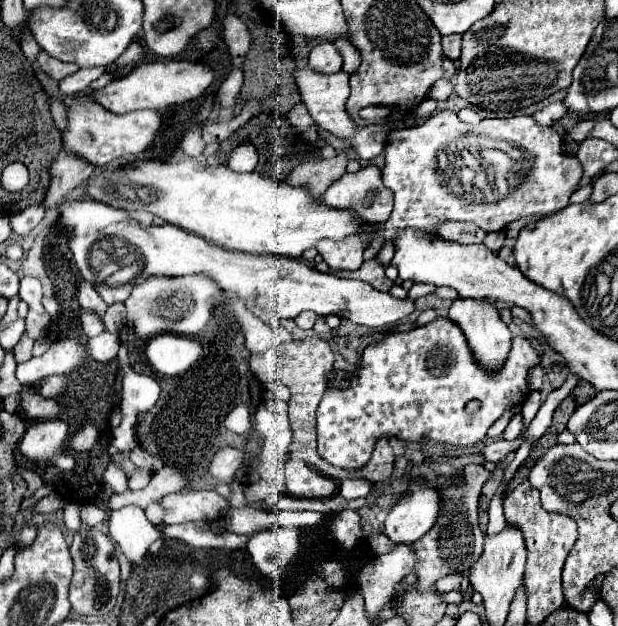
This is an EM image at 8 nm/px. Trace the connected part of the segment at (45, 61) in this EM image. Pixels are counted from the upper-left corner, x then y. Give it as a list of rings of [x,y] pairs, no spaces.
[[[40,50],[40,52],[38,52],[36,62],[40,64],[40,68],[42,68],[42,70],[52,78],[52,80],[62,80],[62,78],[66,78],[68,74],[78,72],[78,66],[76,66],[76,64],[60,62],[60,60],[56,60],[56,58],[48,56],[44,50]]]

